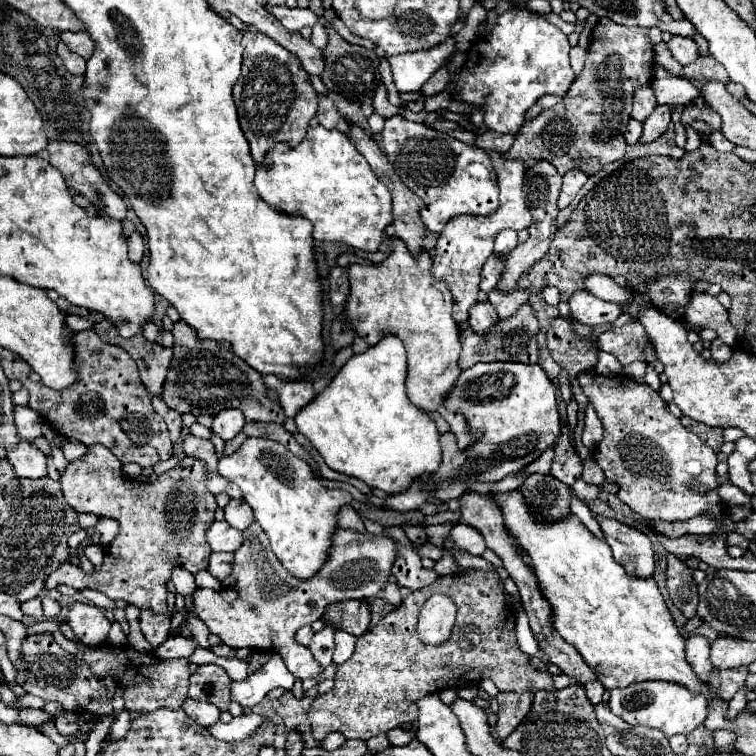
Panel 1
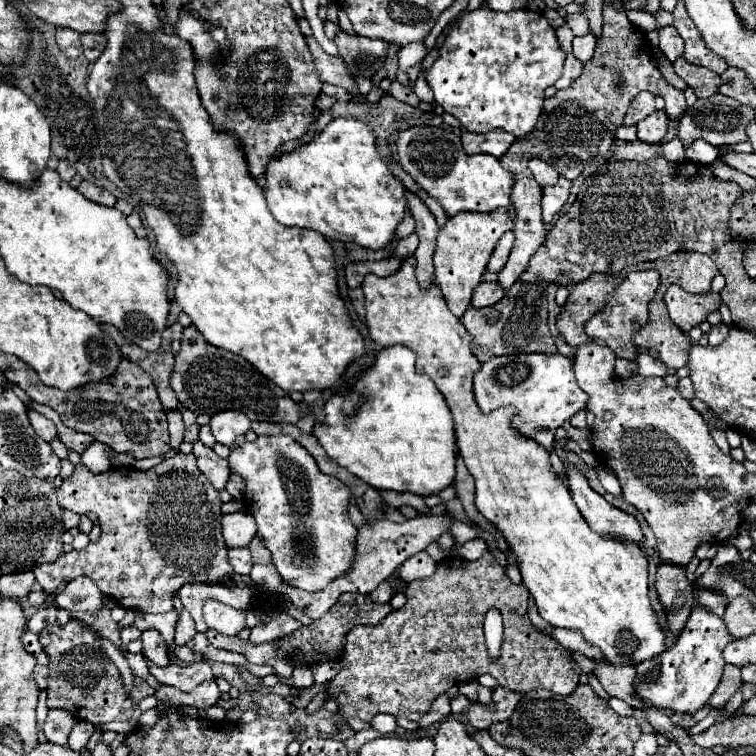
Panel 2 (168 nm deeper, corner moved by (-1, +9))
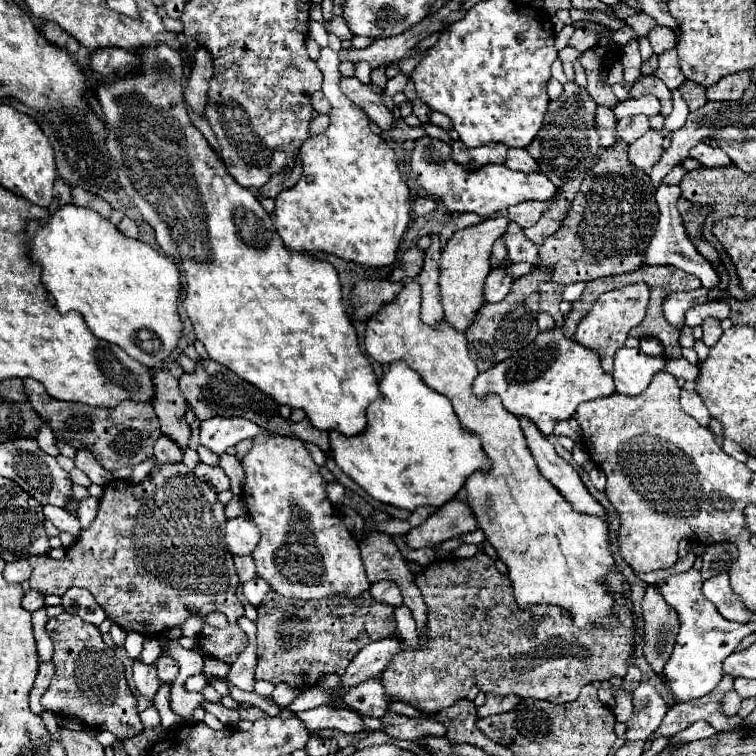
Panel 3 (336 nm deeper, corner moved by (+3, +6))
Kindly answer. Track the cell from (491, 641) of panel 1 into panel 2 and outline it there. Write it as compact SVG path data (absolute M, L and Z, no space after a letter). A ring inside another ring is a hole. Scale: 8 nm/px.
M485 552L479 560L469 562L461 556L447 556L437 564L437 570L431 578L413 580L405 586L407 604L381 620L377 626L355 626L347 634L345 654L341 658L339 674L327 684L327 690L337 702L335 722L347 724L349 720L371 722L377 714L391 714L395 718L419 720L425 716L433 700L447 692L455 684L467 680L477 680L481 674L491 674L503 688L513 692L531 692L545 688L553 694L571 694L579 684L577 674L573 672L573 660L567 656L567 650L559 646L551 636L537 630L527 616L527 588L515 586L497 558L491 552ZM489 608L497 608L503 616L503 646L501 658L491 662L485 648L483 636L483 618Z

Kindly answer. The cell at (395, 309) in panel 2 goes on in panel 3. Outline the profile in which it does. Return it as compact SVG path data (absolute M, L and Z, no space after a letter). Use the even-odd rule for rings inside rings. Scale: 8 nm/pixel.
M403 279L403 283L405 287L397 299L383 305L383 309L367 321L365 349L369 357L379 363L405 361L421 375L427 387L453 403L461 425L481 437L483 451L493 461L493 467L487 473L479 471L471 475L465 483L465 495L487 541L497 549L499 559L509 569L507 577L513 583L519 607L553 603L571 613L577 627L617 627L619 621L611 615L613 597L609 589L625 593L625 579L611 557L605 521L575 511L559 489L541 475L525 445L519 419L499 403L497 395L475 399L471 387L479 371L469 359L465 335L447 323L435 329L425 325L419 319L419 283L415 279ZM601 577L607 577L609 585L601 585L597 581Z

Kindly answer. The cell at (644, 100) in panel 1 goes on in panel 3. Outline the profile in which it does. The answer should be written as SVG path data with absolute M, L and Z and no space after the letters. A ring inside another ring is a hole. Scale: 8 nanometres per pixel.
M635 115L635 117L627 117L627 119L619 119L617 121L617 135L627 145L637 141L647 131L649 131L649 119L645 115Z

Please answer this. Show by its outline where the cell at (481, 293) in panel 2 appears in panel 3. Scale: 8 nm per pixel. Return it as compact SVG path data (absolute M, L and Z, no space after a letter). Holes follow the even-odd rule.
M505 259L497 267L491 269L491 273L485 281L485 299L487 299L487 303L503 301L509 295L509 291L513 287L513 281L515 281L515 277L507 273L509 267L511 267L511 263L507 263L507 259Z

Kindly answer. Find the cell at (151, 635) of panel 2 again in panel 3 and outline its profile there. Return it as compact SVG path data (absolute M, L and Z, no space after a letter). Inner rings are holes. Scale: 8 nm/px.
M135 659L133 661L133 679L135 679L135 685L137 685L137 691L147 697L149 701L155 699L155 693L159 691L159 687L163 683L159 683L157 679L157 671L155 671L155 665L145 665L141 663L141 659Z

